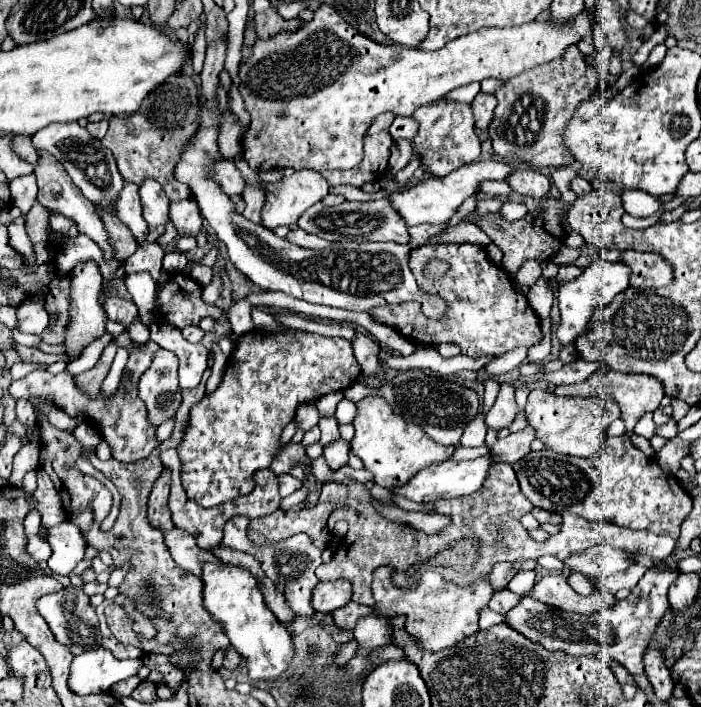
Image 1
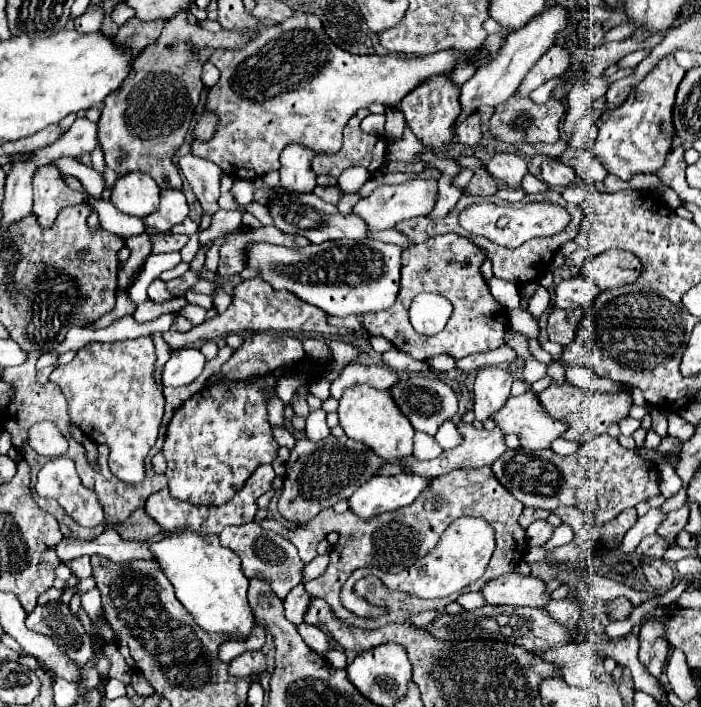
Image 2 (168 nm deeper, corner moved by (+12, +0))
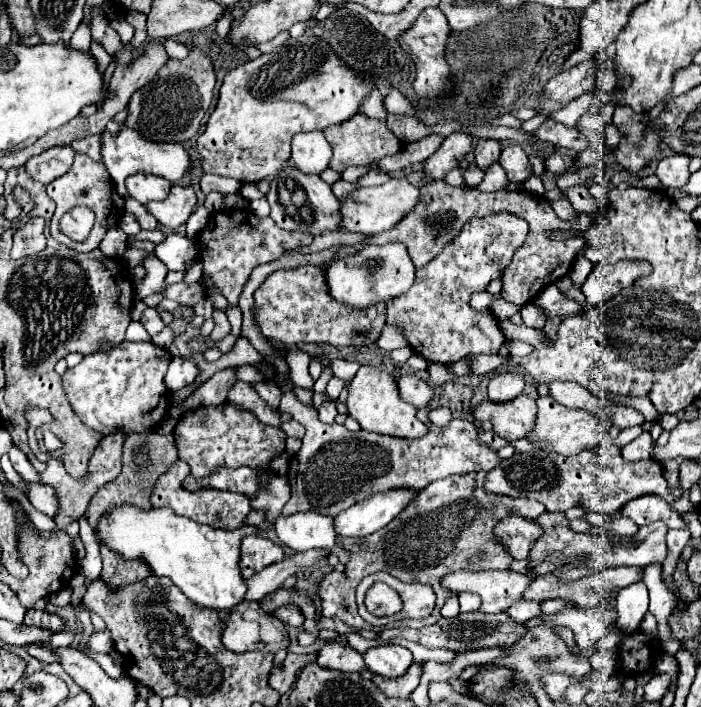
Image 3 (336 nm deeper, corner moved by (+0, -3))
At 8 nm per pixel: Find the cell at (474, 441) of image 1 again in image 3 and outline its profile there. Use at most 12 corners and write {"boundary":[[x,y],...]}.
{"boundary":[[450,408],[430,410],[436,426],[446,428],[452,422]]}

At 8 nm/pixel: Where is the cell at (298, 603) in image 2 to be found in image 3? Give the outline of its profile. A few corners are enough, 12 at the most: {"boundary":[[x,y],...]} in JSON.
{"boundary":[[296,604],[278,608],[276,618],[290,626],[302,626],[304,616]]}

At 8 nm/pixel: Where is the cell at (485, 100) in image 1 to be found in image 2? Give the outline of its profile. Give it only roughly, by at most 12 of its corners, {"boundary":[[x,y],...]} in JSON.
{"boundary":[[480,113],[456,127],[458,141],[474,147],[482,139]]}

